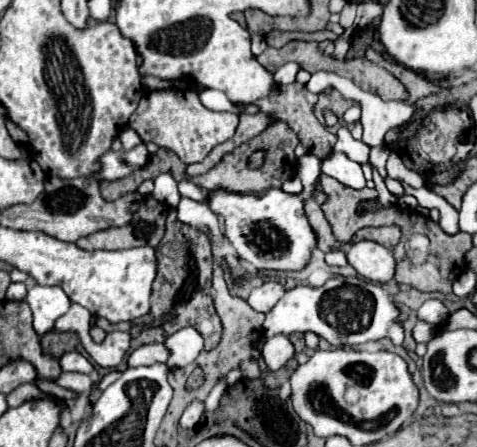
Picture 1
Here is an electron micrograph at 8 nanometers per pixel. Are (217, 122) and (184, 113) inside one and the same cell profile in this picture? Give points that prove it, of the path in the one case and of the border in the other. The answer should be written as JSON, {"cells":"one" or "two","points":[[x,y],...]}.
{"cells":"one","points":[[202,116]]}

